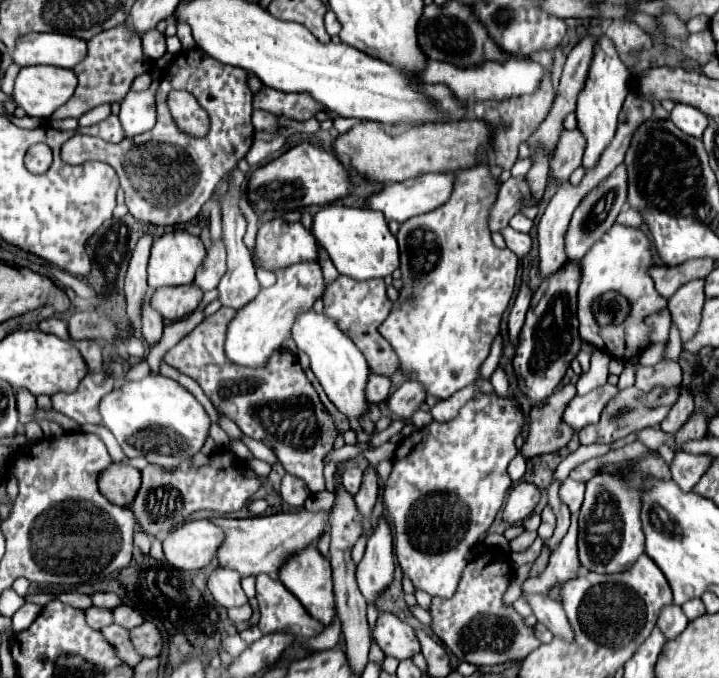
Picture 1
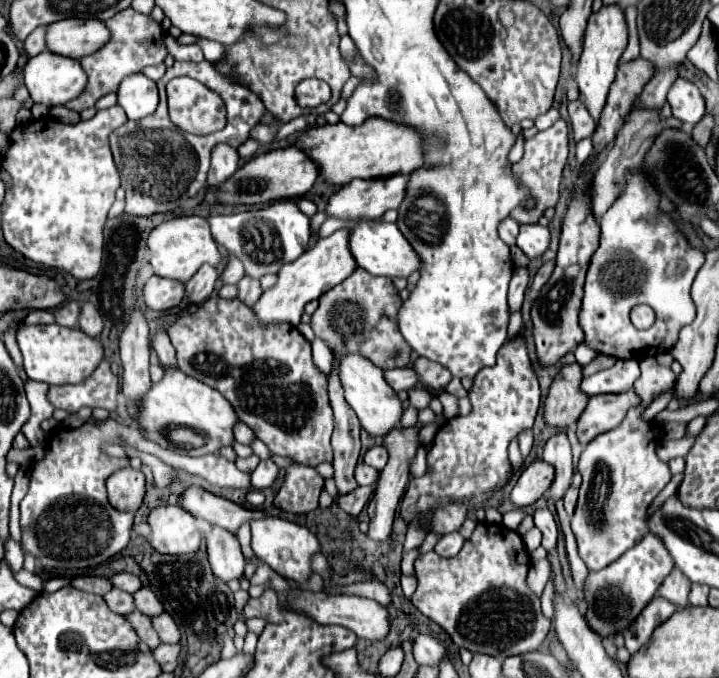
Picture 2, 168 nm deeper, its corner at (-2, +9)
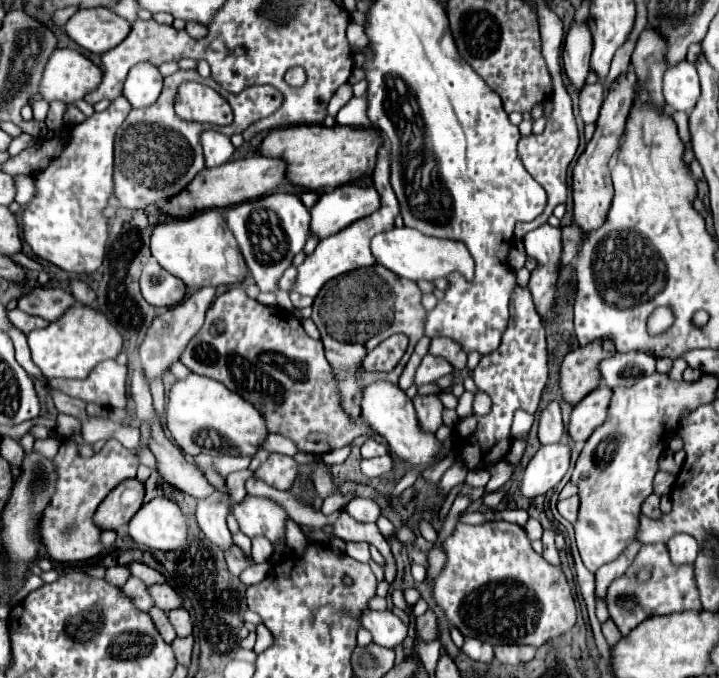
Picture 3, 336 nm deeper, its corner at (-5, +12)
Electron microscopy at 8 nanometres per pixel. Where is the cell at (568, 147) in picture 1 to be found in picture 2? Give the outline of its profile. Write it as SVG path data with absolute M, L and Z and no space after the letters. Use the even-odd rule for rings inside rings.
M577 99L573 103L569 103L569 119L571 119L571 129L573 129L573 139L575 143L579 143L585 137L591 137L595 133L595 121L589 115L589 111L585 109L583 101Z

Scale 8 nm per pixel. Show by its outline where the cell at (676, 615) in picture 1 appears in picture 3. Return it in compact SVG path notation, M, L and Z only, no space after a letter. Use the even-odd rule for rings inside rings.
M676 534L668 540L668 550L670 550L670 558L674 560L676 566L694 564L700 544L690 534Z

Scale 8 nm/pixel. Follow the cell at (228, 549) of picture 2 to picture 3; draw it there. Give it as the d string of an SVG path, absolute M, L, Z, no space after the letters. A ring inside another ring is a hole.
M214 490L214 496L208 496L206 500L198 500L196 504L198 526L208 536L208 540L220 546L222 550L228 550L232 546L232 534L226 526L228 508L230 508L230 498L220 490Z

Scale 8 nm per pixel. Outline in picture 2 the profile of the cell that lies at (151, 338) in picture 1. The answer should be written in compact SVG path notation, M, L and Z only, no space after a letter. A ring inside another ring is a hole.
M163 331L155 333L151 345L153 345L153 349L155 349L163 367L175 367L175 349L173 349L167 333L163 333Z

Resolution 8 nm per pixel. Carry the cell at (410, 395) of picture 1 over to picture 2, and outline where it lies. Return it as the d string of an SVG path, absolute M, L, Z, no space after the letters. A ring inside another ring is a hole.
M419 357L415 363L413 363L413 369L415 369L415 373L417 373L417 379L419 379L419 383L425 387L425 389L431 389L431 391L441 391L447 383L449 383L449 379L451 379L451 375L449 375L449 371L445 369L445 367L441 367L439 363L433 363L433 361L429 361L429 359L425 359L425 357Z

